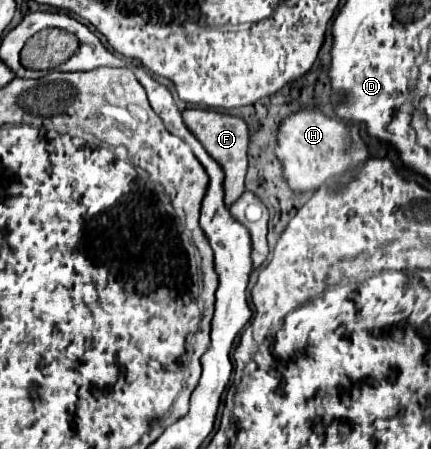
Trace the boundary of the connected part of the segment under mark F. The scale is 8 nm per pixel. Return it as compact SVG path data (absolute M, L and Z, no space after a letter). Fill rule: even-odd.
M187 109L183 111L183 121L189 131L203 143L205 151L223 167L225 171L225 199L227 205L235 203L239 195L245 191L245 173L247 173L247 145L249 145L249 131L243 119L227 115L227 113L203 113L203 109Z

